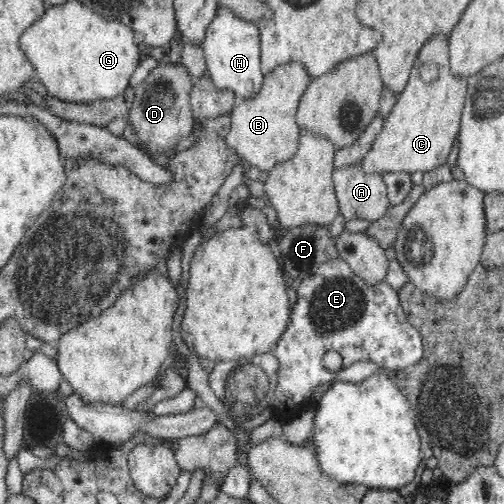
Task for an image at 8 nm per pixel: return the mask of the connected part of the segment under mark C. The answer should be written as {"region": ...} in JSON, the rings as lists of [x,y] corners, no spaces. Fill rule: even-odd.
{"region":[[[434,33],[417,56],[408,84],[397,94],[396,104],[388,118],[383,119],[380,134],[360,162],[364,171],[380,175],[386,172],[424,173],[444,166],[452,152],[452,144],[459,136],[467,79],[451,72],[446,33]]]}

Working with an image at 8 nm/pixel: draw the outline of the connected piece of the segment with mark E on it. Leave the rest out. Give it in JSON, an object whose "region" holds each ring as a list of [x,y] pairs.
{"region":[[[338,256],[336,259],[325,261],[324,264],[321,264],[316,269],[316,272],[312,273],[312,276],[307,276],[301,281],[298,281],[296,285],[296,292],[297,301],[295,306],[290,308],[288,326],[286,326],[285,332],[281,334],[280,341],[274,349],[276,359],[279,361],[279,370],[277,373],[278,385],[275,389],[276,395],[272,404],[272,407],[275,408],[277,419],[281,420],[285,418],[292,418],[292,416],[301,411],[300,408],[302,407],[303,402],[306,402],[309,398],[311,398],[313,390],[316,386],[320,386],[320,384],[326,382],[336,381],[336,377],[339,372],[331,372],[322,364],[323,356],[327,352],[330,352],[330,350],[333,350],[342,356],[342,369],[345,369],[357,362],[371,361],[376,363],[379,368],[380,366],[384,366],[384,368],[392,368],[392,370],[396,370],[396,368],[408,368],[408,366],[416,364],[416,362],[422,358],[422,340],[420,340],[420,334],[418,334],[419,329],[415,325],[411,324],[410,316],[408,316],[407,312],[403,310],[402,301],[399,299],[399,293],[386,282],[386,279],[378,281],[377,284],[366,283],[366,280],[363,280],[362,276],[359,276],[358,273],[354,272],[350,265]]]}

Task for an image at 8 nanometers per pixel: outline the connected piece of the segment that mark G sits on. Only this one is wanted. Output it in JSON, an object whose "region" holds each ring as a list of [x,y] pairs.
{"region":[[[82,1],[46,7],[44,14],[24,30],[20,40],[21,48],[35,68],[36,78],[46,87],[46,95],[66,101],[111,99],[120,95],[144,58],[138,49],[139,35],[134,28],[120,20],[108,20]]]}

